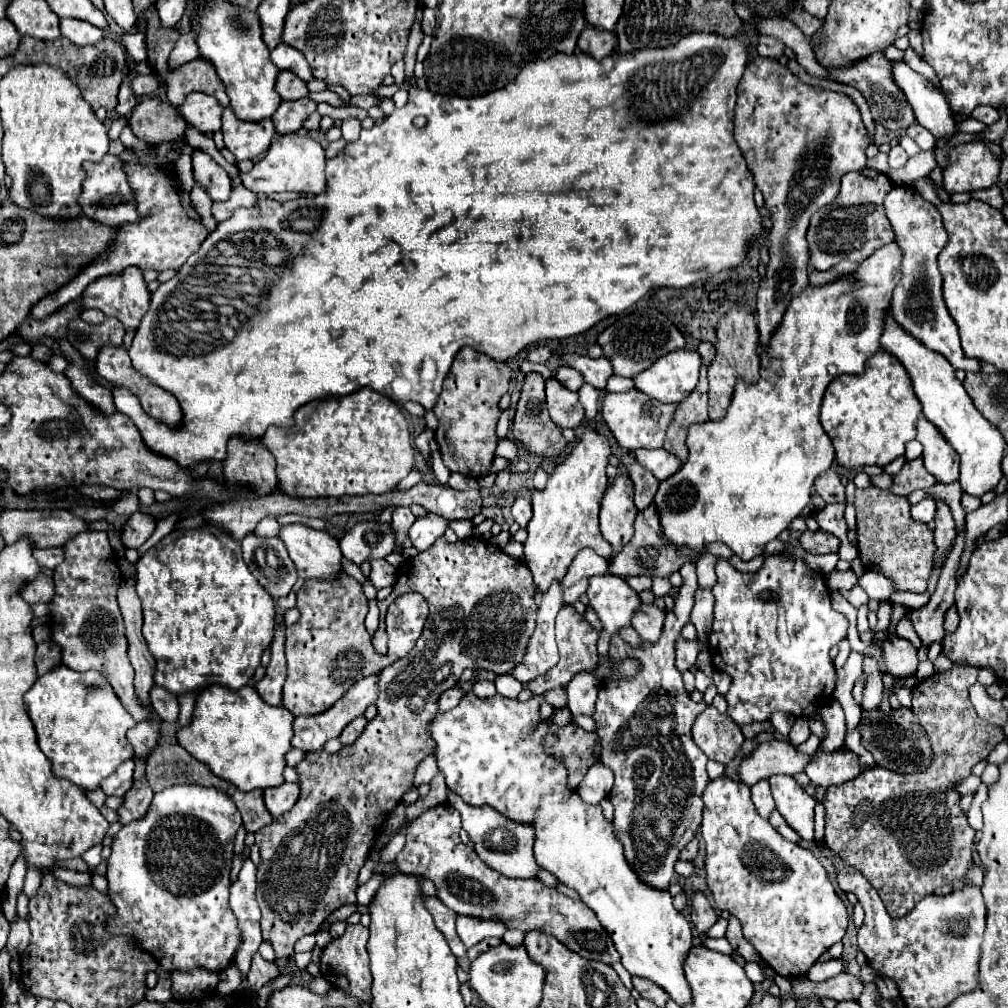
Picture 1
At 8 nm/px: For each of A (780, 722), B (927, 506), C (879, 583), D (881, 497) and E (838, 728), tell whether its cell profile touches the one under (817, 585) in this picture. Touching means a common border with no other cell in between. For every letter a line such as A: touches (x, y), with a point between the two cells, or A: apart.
A: touches (782, 712)
B: apart
C: apart
D: apart
E: touches (825, 704)

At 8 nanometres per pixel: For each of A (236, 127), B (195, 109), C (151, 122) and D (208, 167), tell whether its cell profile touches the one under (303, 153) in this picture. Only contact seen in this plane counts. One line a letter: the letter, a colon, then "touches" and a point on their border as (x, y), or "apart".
A: touches (270, 144)
B: touches (196, 128)
C: touches (184, 131)
D: touches (215, 161)

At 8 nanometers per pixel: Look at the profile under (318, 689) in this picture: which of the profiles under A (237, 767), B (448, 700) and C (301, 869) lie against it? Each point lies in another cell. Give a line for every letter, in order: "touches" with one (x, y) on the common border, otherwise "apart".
A: touches (287, 709)
B: apart
C: touches (375, 648)

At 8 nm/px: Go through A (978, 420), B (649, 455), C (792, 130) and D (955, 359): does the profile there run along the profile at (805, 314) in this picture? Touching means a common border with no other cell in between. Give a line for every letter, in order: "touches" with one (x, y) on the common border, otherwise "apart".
A: touches (883, 329)
B: touches (673, 474)
C: touches (784, 313)
D: touches (899, 271)

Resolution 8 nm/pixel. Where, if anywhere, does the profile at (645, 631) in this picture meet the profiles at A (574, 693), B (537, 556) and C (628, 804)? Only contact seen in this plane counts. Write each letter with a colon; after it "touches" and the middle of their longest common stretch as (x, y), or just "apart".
A: apart
B: apart
C: touches (660, 631)

